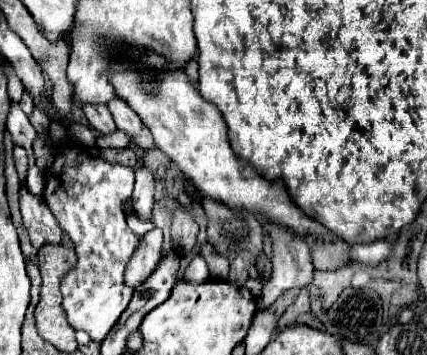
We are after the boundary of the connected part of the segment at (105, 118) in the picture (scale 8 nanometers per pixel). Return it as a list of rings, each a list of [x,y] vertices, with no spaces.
[[[85,103],[85,105],[83,105],[83,113],[85,113],[87,121],[91,123],[91,127],[97,129],[99,133],[103,133],[103,135],[109,135],[109,133],[113,133],[113,131],[117,129],[107,105]]]

